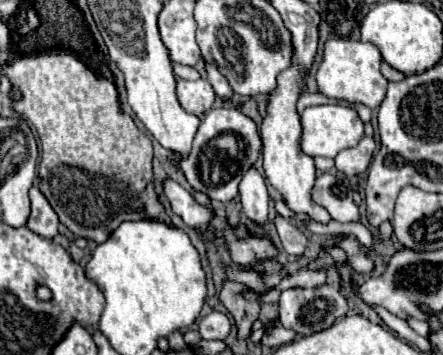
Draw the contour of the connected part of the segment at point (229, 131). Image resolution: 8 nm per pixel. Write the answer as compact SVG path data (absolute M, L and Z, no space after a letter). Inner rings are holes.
M210 108L192 144L192 154L182 160L172 154L184 172L188 184L194 190L204 192L214 202L230 202L238 194L238 184L242 176L254 166L262 152L262 140L258 126L252 118L244 116L238 108Z

